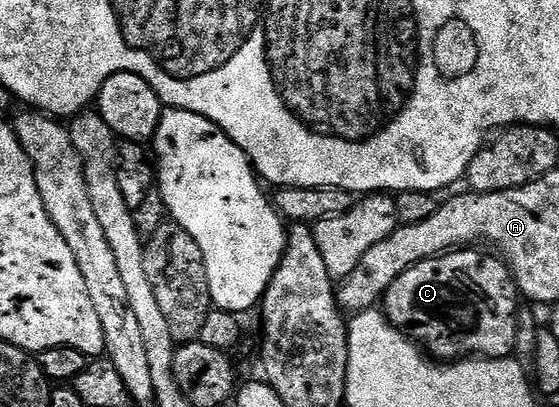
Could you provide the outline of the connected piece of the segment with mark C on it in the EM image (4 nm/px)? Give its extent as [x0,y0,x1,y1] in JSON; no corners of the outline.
[383,248,519,364]

